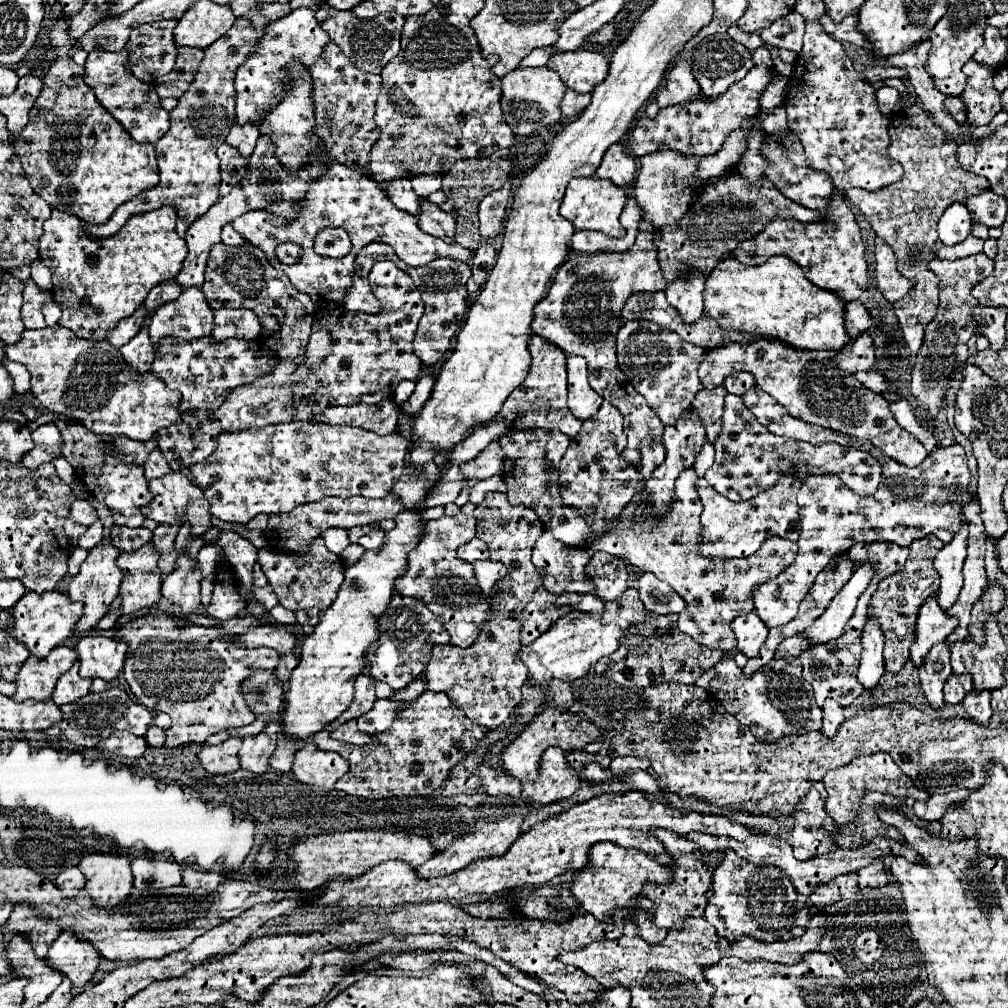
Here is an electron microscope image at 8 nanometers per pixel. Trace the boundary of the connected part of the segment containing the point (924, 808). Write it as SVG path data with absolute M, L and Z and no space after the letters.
M959 789L953 793L947 793L947 795L933 795L929 801L915 801L913 811L919 819L939 821L945 811L949 811L955 803L963 803L967 799L967 795L969 795L967 789Z

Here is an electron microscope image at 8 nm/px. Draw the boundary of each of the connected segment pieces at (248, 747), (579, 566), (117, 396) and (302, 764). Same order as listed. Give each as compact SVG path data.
M273 721L259 735L241 739L243 741L243 747L239 749L241 769L257 775L265 773L269 769L269 757L277 745L279 731L281 731L281 723Z
M545 529L533 547L533 563L543 571L543 587L555 595L593 593L593 581L585 575L591 551L565 547Z
M61 325L45 327L39 331L25 331L23 339L15 345L7 345L5 353L11 361L23 363L31 373L31 393L41 401L41 405L53 413L65 415L65 419L81 419L81 423L97 435L123 435L135 441L151 441L157 429L179 423L179 391L171 391L165 383L153 373L137 373L131 369L125 359L119 355L107 341L87 341L75 337L73 331L63 329Z
M305 741L295 753L293 775L301 783L331 789L345 773L349 773L349 763L337 753L321 751L313 741Z

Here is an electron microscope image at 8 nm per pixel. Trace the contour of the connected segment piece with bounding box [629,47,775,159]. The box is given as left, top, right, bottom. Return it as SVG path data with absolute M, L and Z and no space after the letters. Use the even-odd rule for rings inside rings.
M763 47L755 49L753 59L755 59L755 67L739 83L735 83L731 89L727 89L727 93L713 97L711 101L699 99L699 101L683 103L683 105L669 105L665 109L659 109L655 119L641 115L629 133L631 155L643 157L653 151L661 151L663 147L679 151L681 155L687 155L687 157L697 157L697 159L717 153L721 149L721 145L725 143L725 137L733 129L737 129L745 119L759 113L759 97L761 97L765 85L771 81L771 75L775 73L773 61L771 61L771 55L767 49L763 49Z

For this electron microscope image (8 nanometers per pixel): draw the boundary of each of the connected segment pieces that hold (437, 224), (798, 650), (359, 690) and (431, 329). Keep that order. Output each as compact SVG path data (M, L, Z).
M427 199L423 201L421 213L419 213L419 227L429 235L447 239L449 243L455 241L455 219Z
M803 633L793 635L793 637L785 639L785 641L777 647L777 651L775 651L775 659L799 657L799 655L805 651L805 647L807 647L807 645L809 645L809 639L807 639Z
M359 675L355 681L355 699L351 703L351 707L337 719L337 723L347 723L351 719L359 719L359 715L365 715L367 711L371 711L371 705L375 703L375 685L371 677Z
M435 259L421 269L403 269L409 273L425 301L425 315L419 321L413 339L413 353L421 359L423 367L433 367L443 359L443 355L451 349L451 339L457 335L463 317L467 313L467 279L469 279L469 265L463 261L451 259Z

